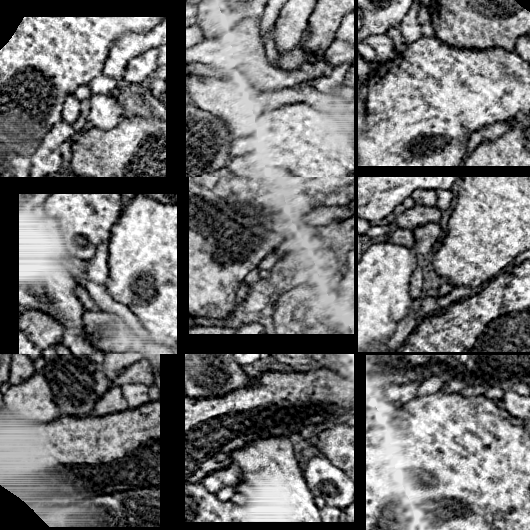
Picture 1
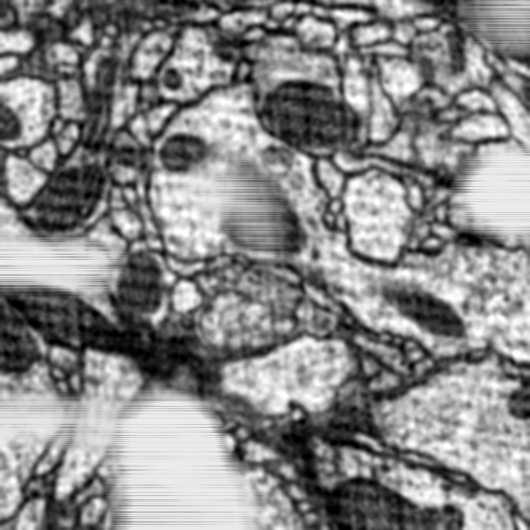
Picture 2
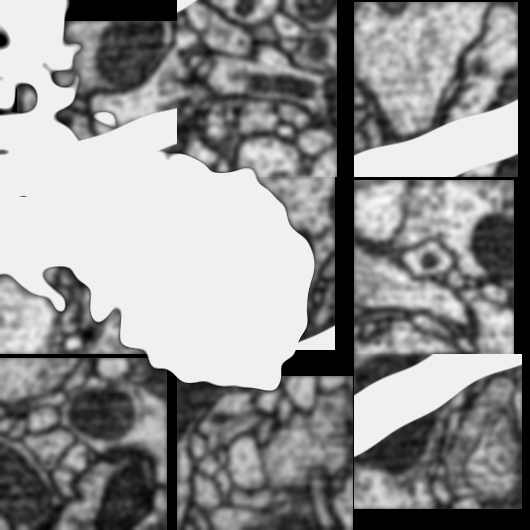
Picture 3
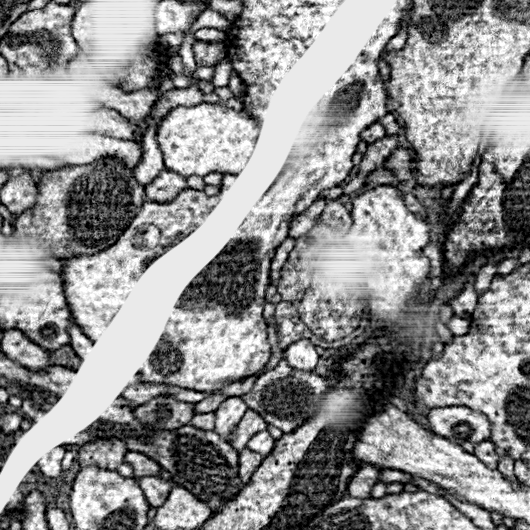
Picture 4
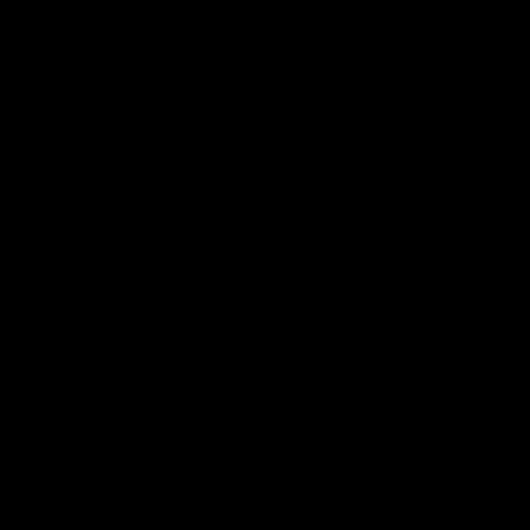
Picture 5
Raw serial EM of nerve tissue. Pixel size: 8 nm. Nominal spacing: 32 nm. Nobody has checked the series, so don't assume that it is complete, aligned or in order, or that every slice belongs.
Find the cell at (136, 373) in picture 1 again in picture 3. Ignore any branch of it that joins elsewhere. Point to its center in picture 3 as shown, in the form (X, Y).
(48, 447)

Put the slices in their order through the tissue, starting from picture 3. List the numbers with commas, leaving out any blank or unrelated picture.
3, 2, 4, 1

